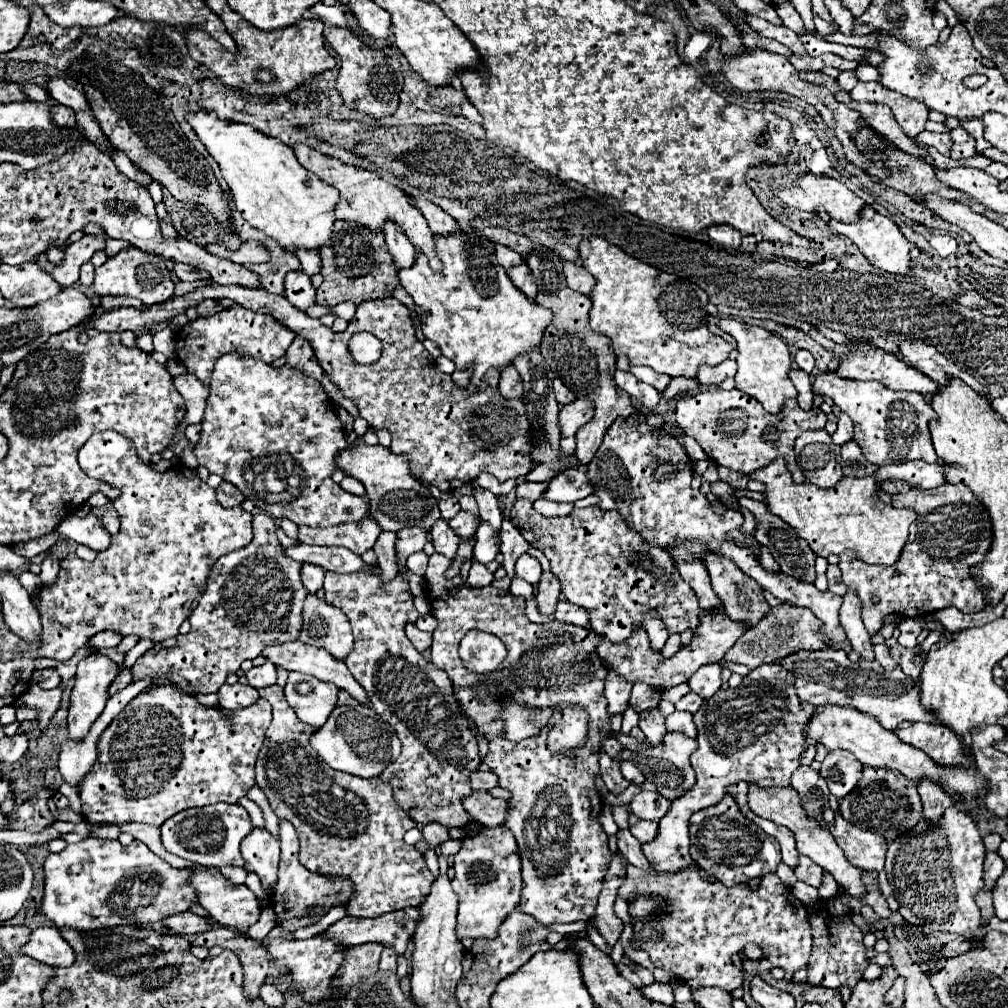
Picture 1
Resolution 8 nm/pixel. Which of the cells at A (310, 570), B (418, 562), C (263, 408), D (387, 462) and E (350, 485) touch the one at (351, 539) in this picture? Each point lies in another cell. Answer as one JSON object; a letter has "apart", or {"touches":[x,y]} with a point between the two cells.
{"A":"apart","B":"apart","C":{"touches":[333,524]},"D":{"touches":[377,521]},"E":"apart"}

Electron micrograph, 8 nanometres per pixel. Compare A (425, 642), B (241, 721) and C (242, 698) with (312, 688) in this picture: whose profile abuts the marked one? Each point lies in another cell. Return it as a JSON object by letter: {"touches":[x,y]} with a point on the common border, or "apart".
{"A":"apart","B":"apart","C":"apart"}

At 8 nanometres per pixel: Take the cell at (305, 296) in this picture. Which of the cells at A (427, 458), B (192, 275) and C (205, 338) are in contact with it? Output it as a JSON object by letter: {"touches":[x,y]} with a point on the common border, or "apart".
{"A":{"touches":[293,304]},"B":"apart","C":"apart"}

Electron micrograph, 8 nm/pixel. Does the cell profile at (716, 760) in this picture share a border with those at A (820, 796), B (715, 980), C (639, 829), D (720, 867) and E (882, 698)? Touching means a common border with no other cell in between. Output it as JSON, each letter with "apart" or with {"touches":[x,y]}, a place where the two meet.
{"A":{"touches":[792,774]},"B":{"touches":[678,870]},"C":{"touches":[655,836]},"D":{"touches":[699,810]},"E":{"touches":[794,685]}}

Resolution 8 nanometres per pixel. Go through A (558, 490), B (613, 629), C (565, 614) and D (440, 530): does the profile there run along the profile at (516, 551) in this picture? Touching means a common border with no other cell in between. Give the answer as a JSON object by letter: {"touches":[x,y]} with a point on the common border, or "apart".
{"A":"apart","B":{"touches":[519,531]},"C":"apart","D":"apart"}

